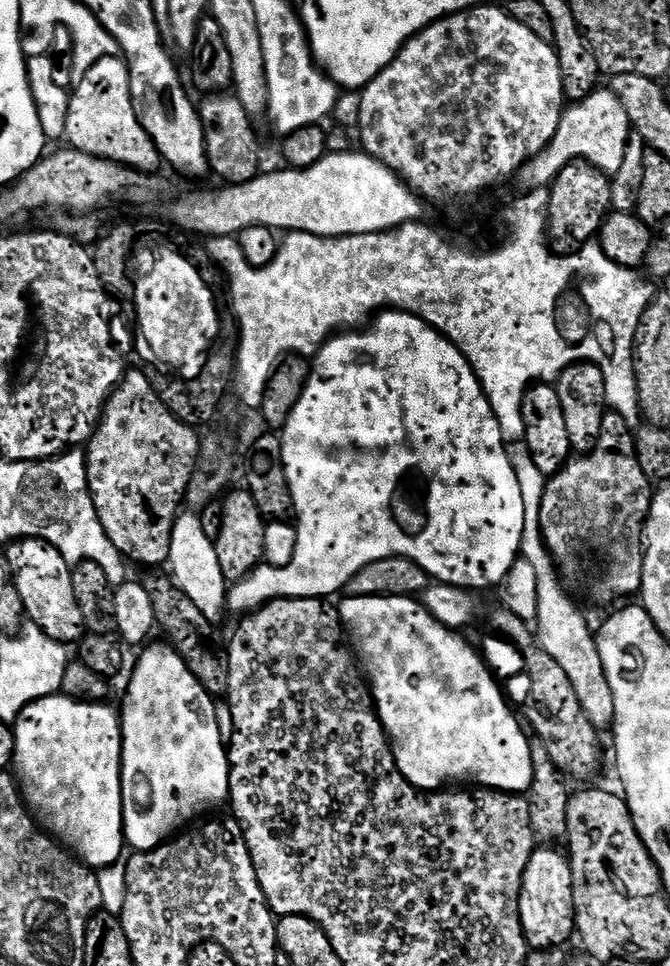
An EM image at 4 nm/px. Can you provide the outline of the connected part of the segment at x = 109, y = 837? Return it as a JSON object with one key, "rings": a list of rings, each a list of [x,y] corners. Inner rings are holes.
{"rings":[[[57,694],[30,702],[14,721],[16,733],[14,776],[28,811],[45,832],[55,837],[80,863],[88,865],[93,870],[121,863],[126,852],[124,803],[120,781],[124,736],[120,732],[121,713],[117,709],[115,712],[110,705],[108,702],[89,704],[86,700],[75,700]],[[107,816],[112,823],[112,832],[104,828],[104,819]]]}

